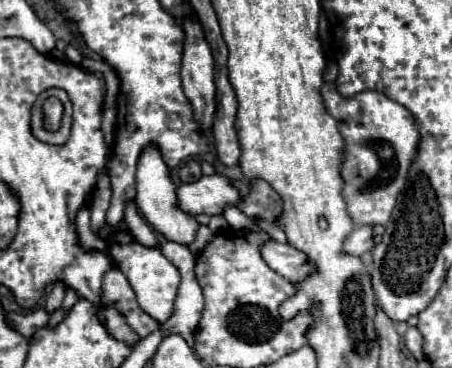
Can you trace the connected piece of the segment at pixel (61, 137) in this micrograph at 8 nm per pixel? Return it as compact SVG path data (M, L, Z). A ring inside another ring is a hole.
M48 90L46 94L38 96L38 100L36 100L34 108L32 108L32 132L34 132L34 136L38 140L48 142L48 144L64 144L68 140L68 136L70 136L70 124L72 124L72 102L70 102L68 94L58 94L58 90ZM48 96L56 96L62 102L62 106L64 106L62 126L56 132L48 132L42 126L42 104L44 104L44 100Z

